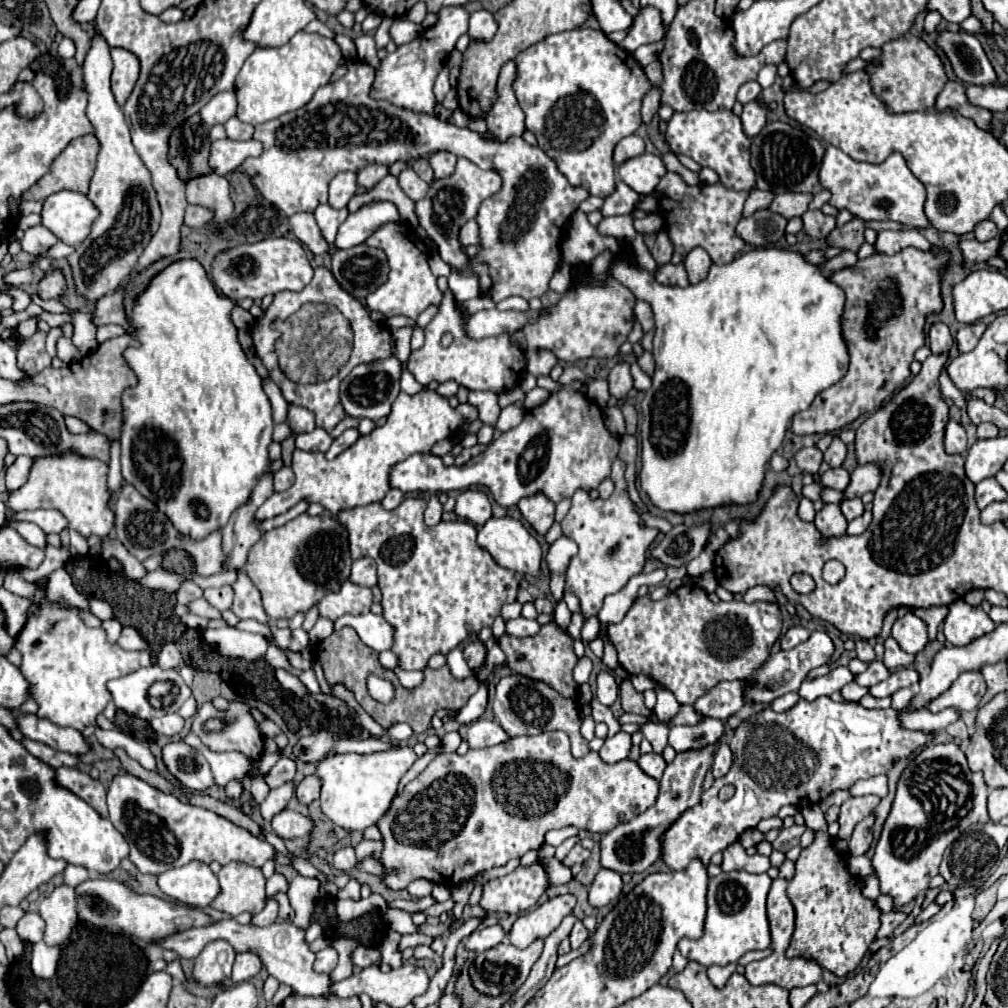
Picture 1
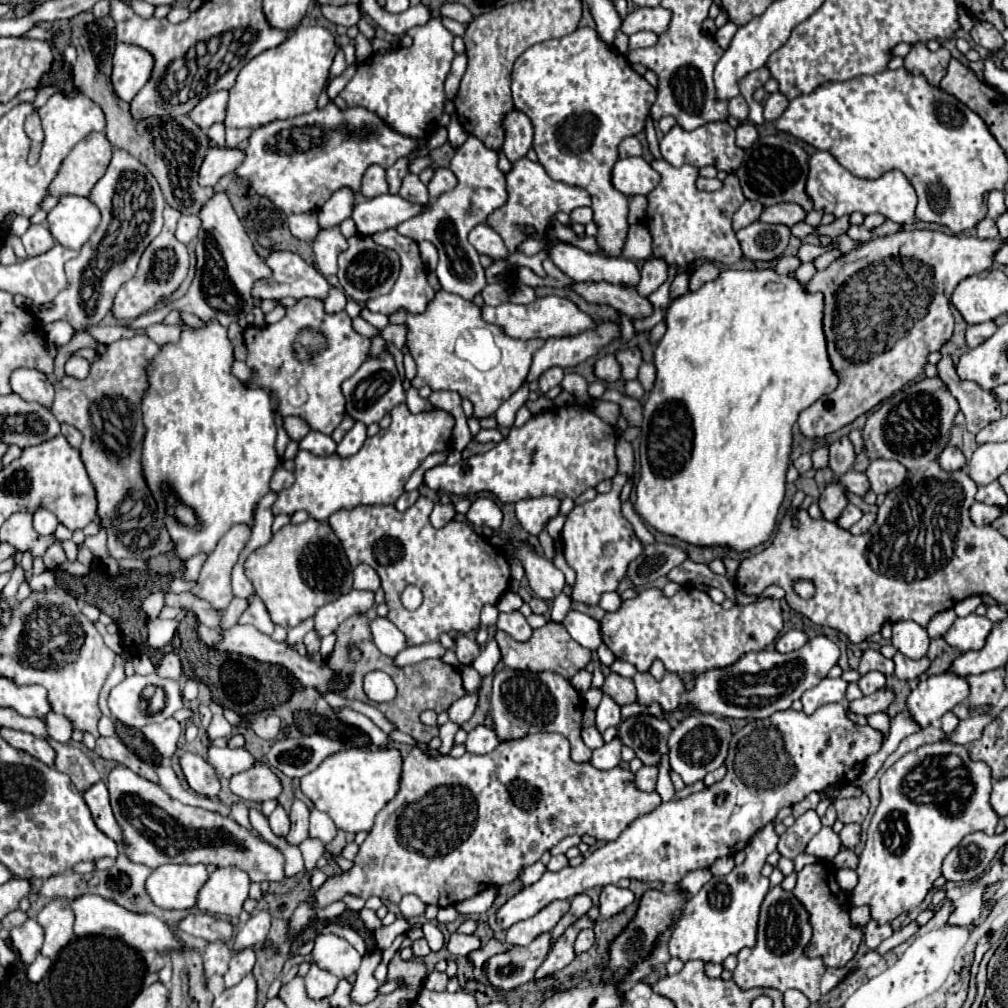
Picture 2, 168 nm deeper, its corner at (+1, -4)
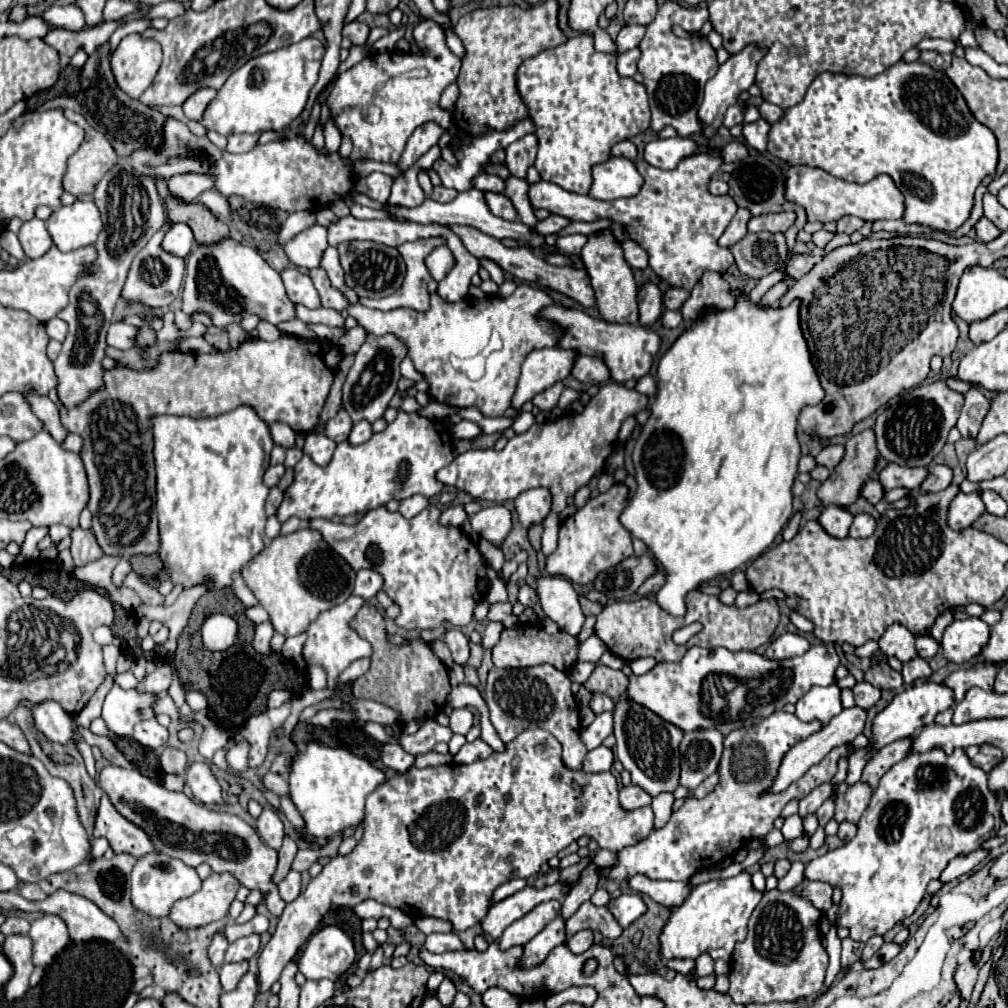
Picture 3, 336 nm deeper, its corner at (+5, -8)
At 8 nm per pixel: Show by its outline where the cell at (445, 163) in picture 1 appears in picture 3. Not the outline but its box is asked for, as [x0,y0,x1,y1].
[431,186,457,202]

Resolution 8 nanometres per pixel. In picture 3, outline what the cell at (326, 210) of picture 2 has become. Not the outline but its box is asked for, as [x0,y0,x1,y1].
[285,224,327,268]

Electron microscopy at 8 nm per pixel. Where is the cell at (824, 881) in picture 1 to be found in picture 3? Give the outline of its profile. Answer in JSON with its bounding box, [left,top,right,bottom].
[777,862,805,892]

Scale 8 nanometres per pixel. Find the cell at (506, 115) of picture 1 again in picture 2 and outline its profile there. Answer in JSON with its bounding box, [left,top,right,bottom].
[503,112,533,162]

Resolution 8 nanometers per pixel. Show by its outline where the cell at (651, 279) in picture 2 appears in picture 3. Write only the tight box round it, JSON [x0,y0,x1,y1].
[639,282,663,326]

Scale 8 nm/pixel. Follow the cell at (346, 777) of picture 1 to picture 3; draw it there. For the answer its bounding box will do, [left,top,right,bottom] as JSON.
[289,742,385,838]

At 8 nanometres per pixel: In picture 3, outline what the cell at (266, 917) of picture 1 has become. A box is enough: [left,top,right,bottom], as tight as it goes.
[225,936,259,962]

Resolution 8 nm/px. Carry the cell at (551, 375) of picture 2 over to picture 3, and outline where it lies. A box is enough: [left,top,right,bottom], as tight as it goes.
[533,382,563,410]

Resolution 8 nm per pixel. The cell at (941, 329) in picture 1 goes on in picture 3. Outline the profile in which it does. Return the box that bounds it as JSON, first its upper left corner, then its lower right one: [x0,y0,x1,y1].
[957,388,989,438]

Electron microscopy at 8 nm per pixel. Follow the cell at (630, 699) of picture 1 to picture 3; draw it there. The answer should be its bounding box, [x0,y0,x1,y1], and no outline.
[585,666,629,702]

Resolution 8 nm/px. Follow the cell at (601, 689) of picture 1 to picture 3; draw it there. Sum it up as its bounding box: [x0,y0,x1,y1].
[581,712,613,750]

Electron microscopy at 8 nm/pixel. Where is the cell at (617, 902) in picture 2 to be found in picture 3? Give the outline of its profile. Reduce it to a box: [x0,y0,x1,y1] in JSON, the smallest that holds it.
[607,894,645,928]

